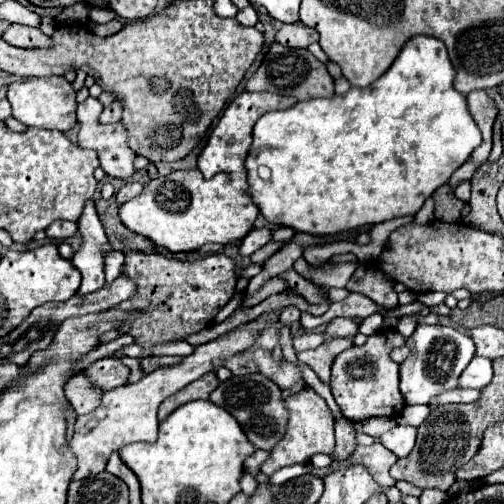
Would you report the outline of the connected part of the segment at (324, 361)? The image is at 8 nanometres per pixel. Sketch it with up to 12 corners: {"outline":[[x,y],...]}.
{"outline":[[332,338],[304,350],[306,362],[328,384],[334,358],[354,344],[352,338]]}

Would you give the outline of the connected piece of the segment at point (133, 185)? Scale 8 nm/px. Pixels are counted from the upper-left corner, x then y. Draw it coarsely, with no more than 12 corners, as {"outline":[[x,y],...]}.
{"outline":[[128,182],[116,192],[118,204],[142,192],[140,182]]}

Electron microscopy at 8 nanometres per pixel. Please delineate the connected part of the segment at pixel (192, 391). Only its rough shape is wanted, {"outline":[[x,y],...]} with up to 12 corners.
{"outline":[[214,372],[198,378],[160,404],[158,420],[192,400],[208,400],[218,386]]}

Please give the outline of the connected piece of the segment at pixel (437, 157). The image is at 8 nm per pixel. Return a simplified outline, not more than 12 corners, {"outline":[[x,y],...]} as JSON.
{"outline":[[446,46],[264,114],[248,196],[332,236],[414,216],[480,146]]}

